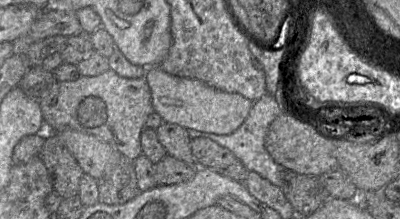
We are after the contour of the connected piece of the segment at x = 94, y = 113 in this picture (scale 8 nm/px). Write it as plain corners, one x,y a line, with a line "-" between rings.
109,69
98,76
79,76
74,81
55,82
38,100
44,120
44,130
56,133
63,129
73,129
98,137
113,146
128,160
135,160
142,154
140,133
145,121
153,111
151,93
145,77
129,79

